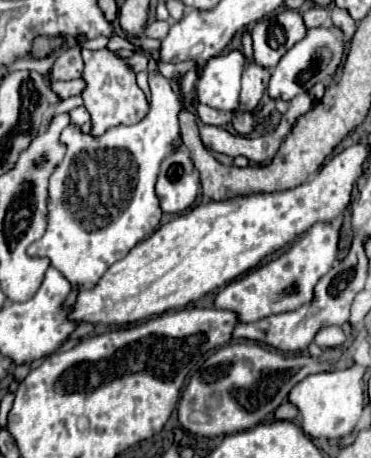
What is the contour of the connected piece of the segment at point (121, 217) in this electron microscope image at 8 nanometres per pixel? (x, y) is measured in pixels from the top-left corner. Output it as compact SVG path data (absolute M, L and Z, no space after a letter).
M161 73L149 75L149 89L151 89L151 109L149 109L149 113L147 113L139 123L135 123L135 125L113 127L113 129L109 129L105 135L99 135L99 137L95 137L95 135L91 135L91 133L83 133L79 125L71 125L71 127L65 127L63 133L61 133L61 137L59 137L59 141L67 147L67 153L65 153L65 159L59 163L59 167L55 167L55 171L53 171L53 175L51 175L51 179L49 179L49 189L47 189L47 191L49 191L49 195L47 195L47 209L49 209L49 213L47 213L47 231L45 231L45 235L43 235L39 241L35 241L35 243L27 249L27 255L29 255L29 257L47 257L47 259L51 261L51 265L53 265L57 271L61 271L61 273L65 275L65 279L67 279L73 287L77 287L76 290L72 290L67 296L65 300L65 306L67 307L75 303L81 289L91 289L91 287L95 287L95 283L99 283L99 279L103 277L103 273L105 273L115 261L123 259L139 241L143 241L145 237L149 237L149 235L155 231L155 227L159 225L159 221L161 221L163 211L161 211L161 207L159 207L159 195L155 193L155 181L157 181L157 175L159 175L159 165L161 165L161 161L163 161L169 153L175 151L175 147L173 147L173 145L175 145L175 139L179 139L179 135L181 135L181 133L179 133L181 99L175 95L175 91L171 89L169 81L167 81Z

